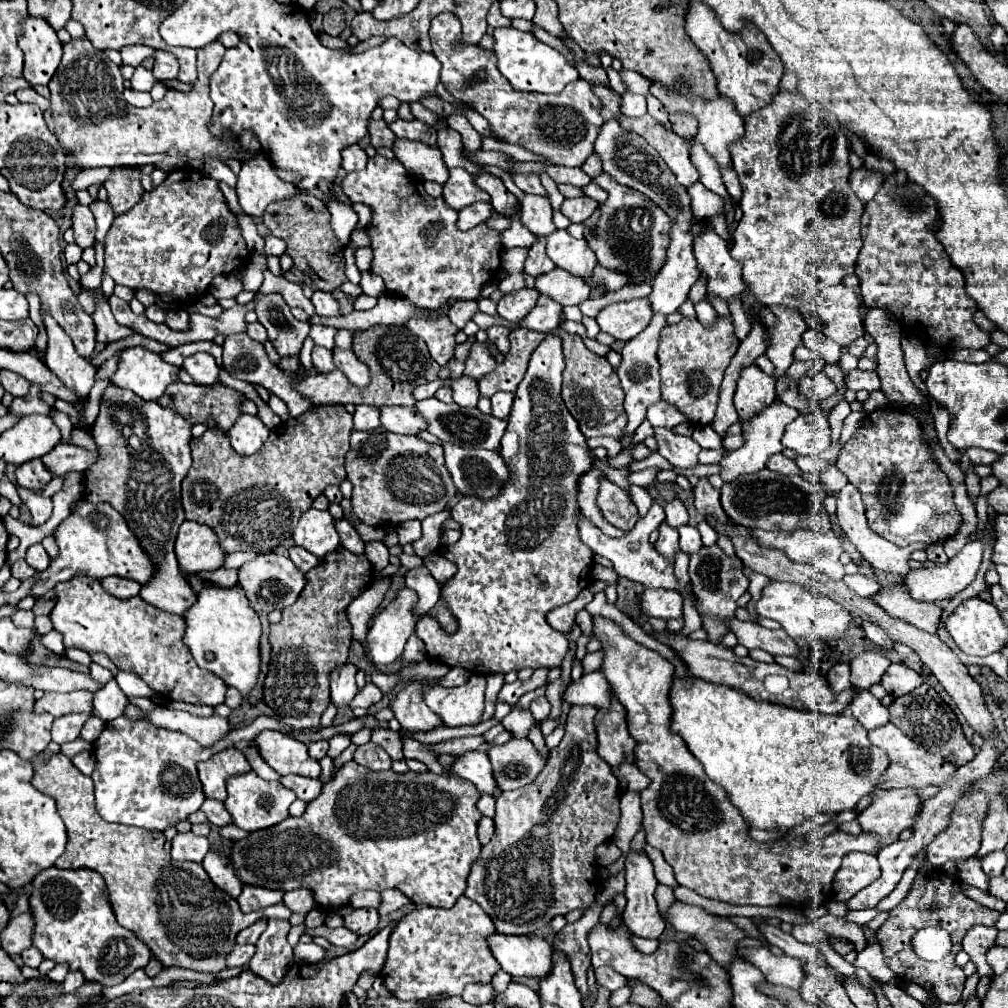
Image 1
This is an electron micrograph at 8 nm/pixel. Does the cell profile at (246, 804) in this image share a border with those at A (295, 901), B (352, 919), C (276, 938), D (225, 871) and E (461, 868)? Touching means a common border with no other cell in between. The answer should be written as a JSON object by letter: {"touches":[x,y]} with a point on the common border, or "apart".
{"A":"apart","B":"apart","C":"apart","D":"apart","E":{"touches":[270,826]}}

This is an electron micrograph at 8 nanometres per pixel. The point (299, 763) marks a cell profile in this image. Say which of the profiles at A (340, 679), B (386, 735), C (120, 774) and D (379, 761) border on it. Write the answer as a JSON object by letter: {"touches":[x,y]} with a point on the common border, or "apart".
{"A":"apart","B":"apart","C":{"touches":[272,729]},"D":"apart"}

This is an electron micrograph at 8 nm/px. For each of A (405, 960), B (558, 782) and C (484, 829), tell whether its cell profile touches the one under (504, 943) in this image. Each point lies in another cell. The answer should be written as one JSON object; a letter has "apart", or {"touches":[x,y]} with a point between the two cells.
{"A":{"touches":[490,950]},"B":{"touches":[516,934]},"C":"apart"}

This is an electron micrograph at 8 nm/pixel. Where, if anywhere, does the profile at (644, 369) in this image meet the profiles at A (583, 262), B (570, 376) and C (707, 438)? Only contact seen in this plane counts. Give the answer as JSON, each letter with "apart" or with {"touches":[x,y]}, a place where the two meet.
{"A":"apart","B":{"touches":[624,399]},"C":"apart"}

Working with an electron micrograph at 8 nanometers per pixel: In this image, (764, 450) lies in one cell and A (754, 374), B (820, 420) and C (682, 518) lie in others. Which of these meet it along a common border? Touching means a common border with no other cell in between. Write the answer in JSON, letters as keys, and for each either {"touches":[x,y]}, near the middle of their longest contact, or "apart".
{"A":{"touches":[756,412]},"B":{"touches":[785,429]},"C":"apart"}

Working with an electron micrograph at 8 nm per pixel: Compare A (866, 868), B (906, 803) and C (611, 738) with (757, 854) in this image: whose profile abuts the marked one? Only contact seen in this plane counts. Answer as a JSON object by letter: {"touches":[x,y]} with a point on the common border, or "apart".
{"A":{"touches":[840,864]},"B":{"touches":[875,834]},"C":{"touches":[627,725]}}

